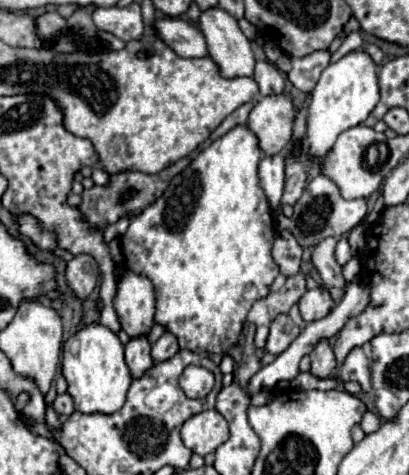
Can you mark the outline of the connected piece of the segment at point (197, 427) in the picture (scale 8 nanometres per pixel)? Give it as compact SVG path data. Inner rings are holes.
M204 410L182 426L182 442L192 452L206 456L228 440L228 422L216 410Z

